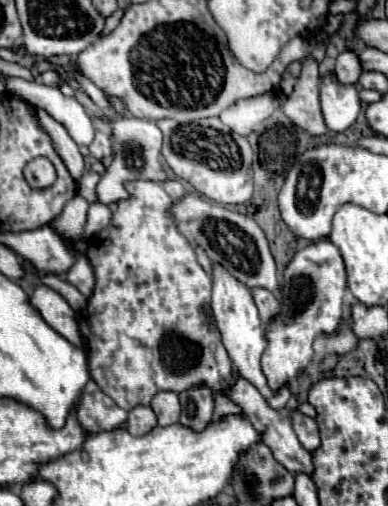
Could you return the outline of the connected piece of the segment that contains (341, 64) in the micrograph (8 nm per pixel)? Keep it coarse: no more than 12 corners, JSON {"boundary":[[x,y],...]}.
{"boundary":[[344,49],[334,71],[342,83],[356,83],[362,73],[358,53]]}

